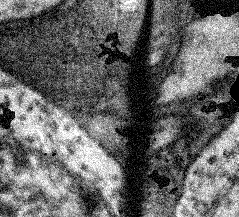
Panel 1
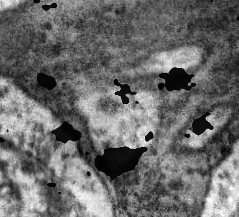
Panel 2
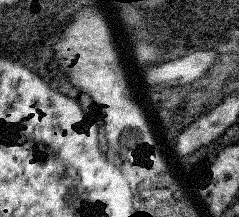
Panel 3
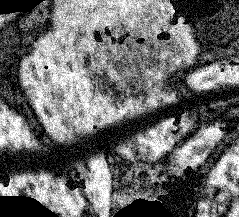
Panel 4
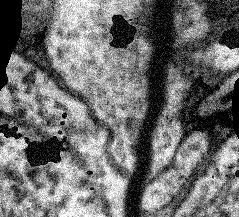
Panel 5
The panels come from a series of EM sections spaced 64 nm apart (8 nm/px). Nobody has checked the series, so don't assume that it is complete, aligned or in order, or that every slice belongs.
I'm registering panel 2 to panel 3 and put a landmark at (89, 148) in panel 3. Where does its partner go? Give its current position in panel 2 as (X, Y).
(70, 158)

